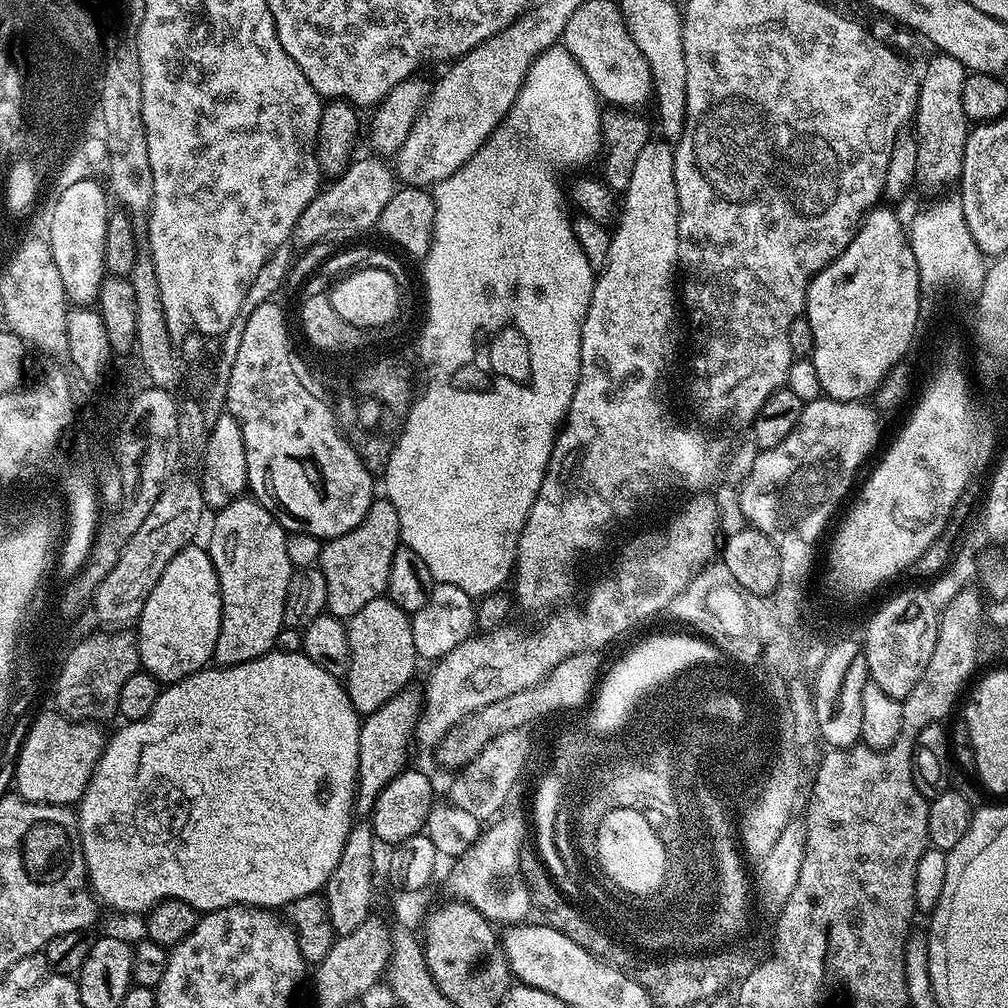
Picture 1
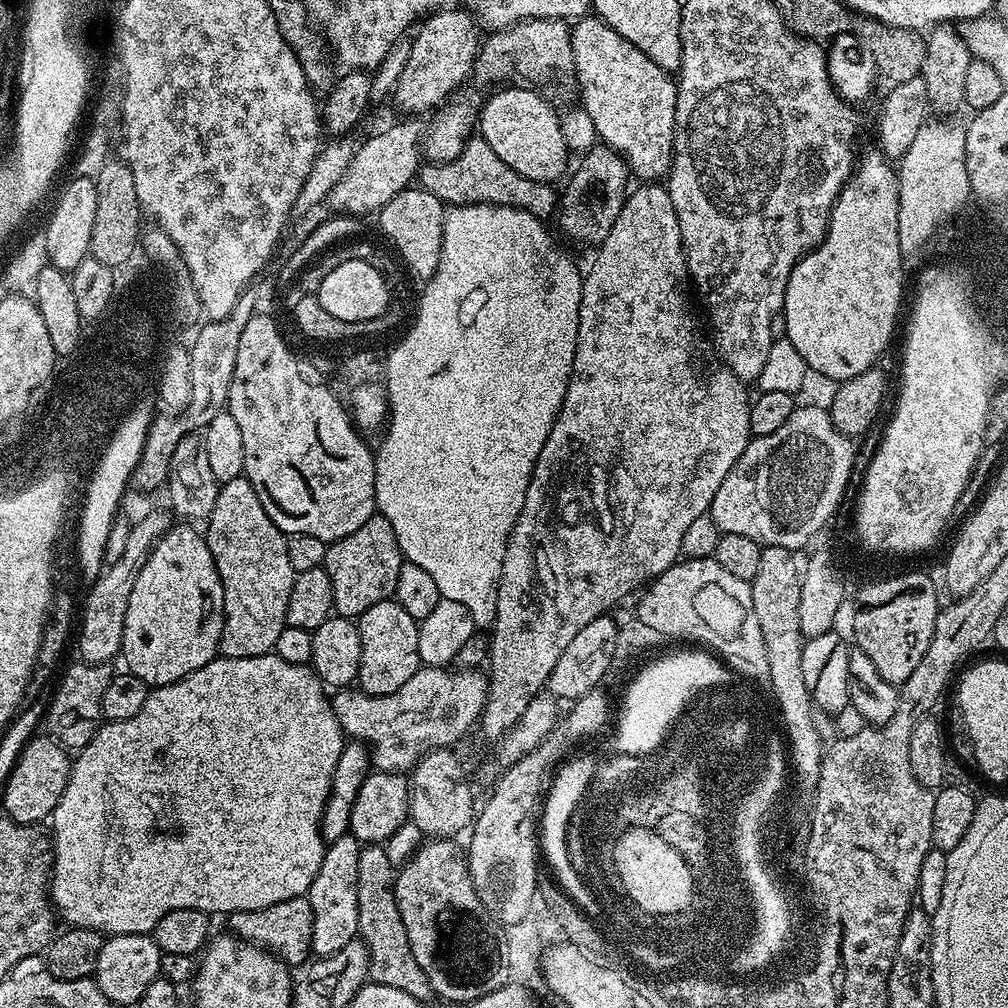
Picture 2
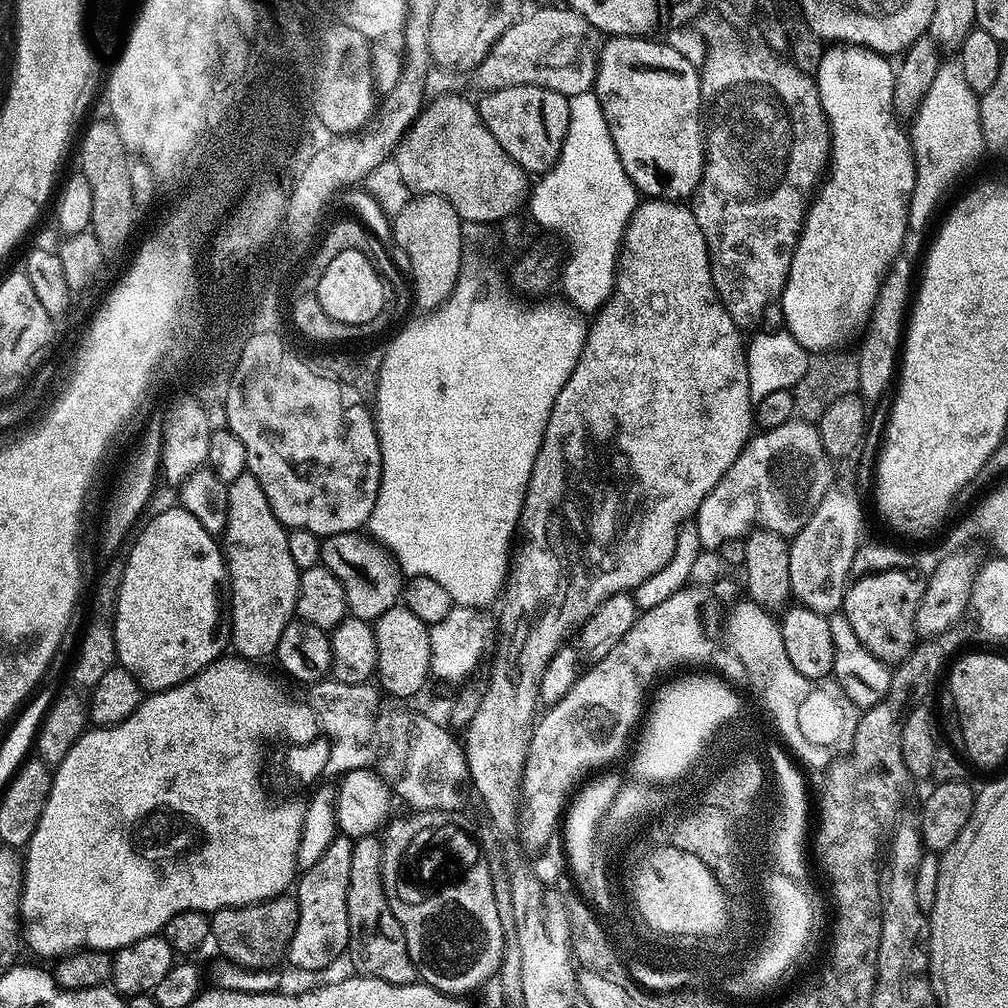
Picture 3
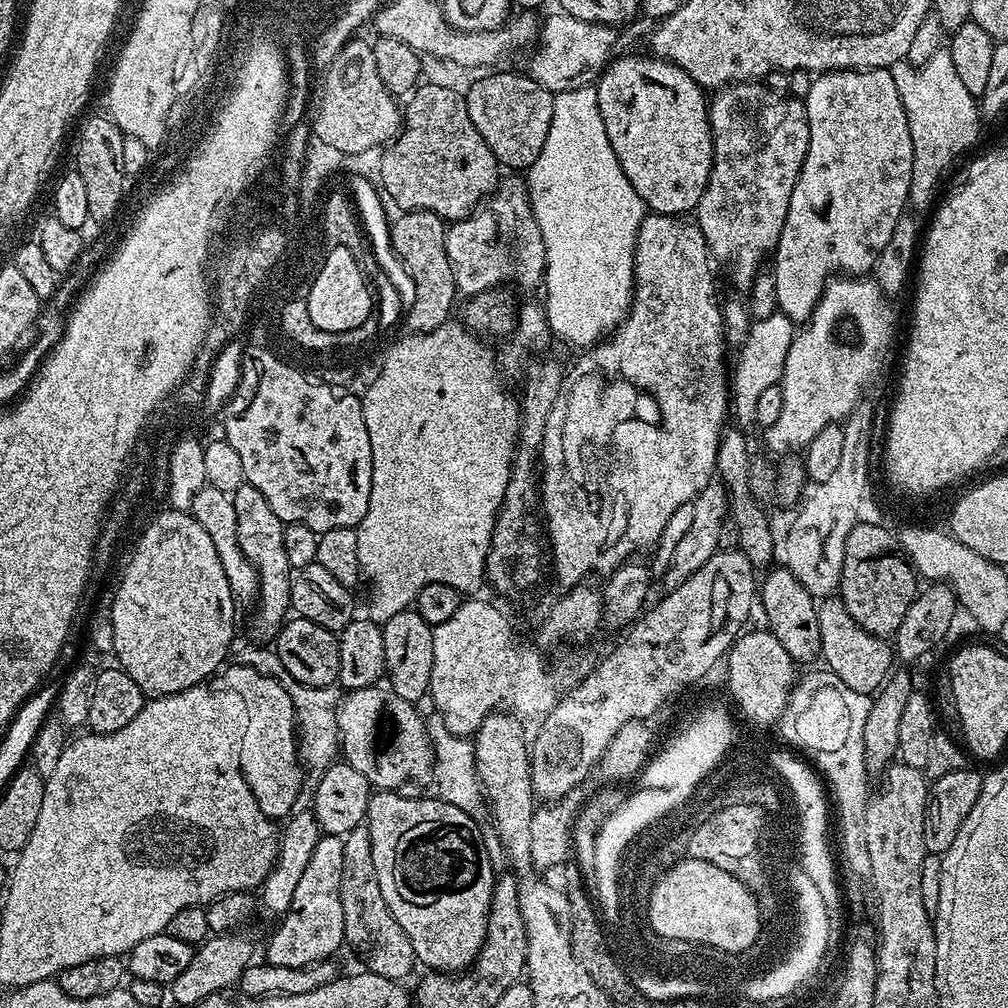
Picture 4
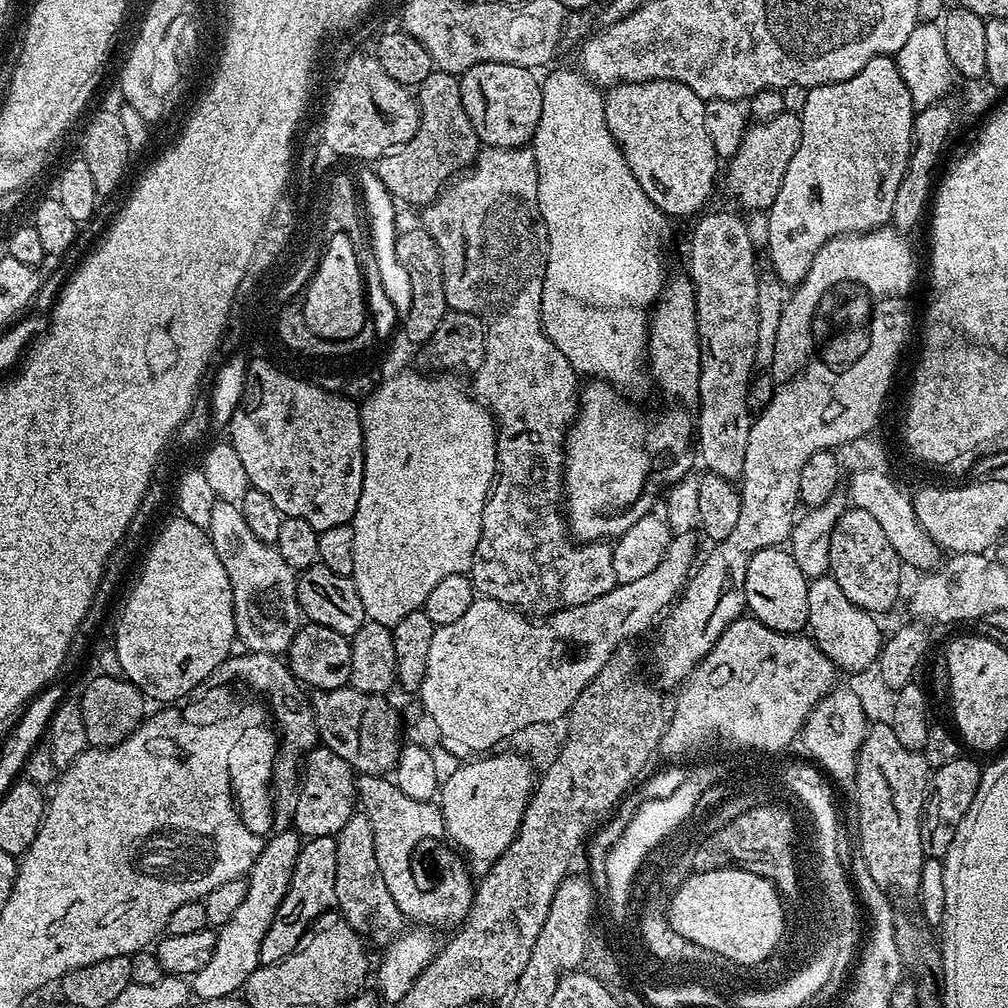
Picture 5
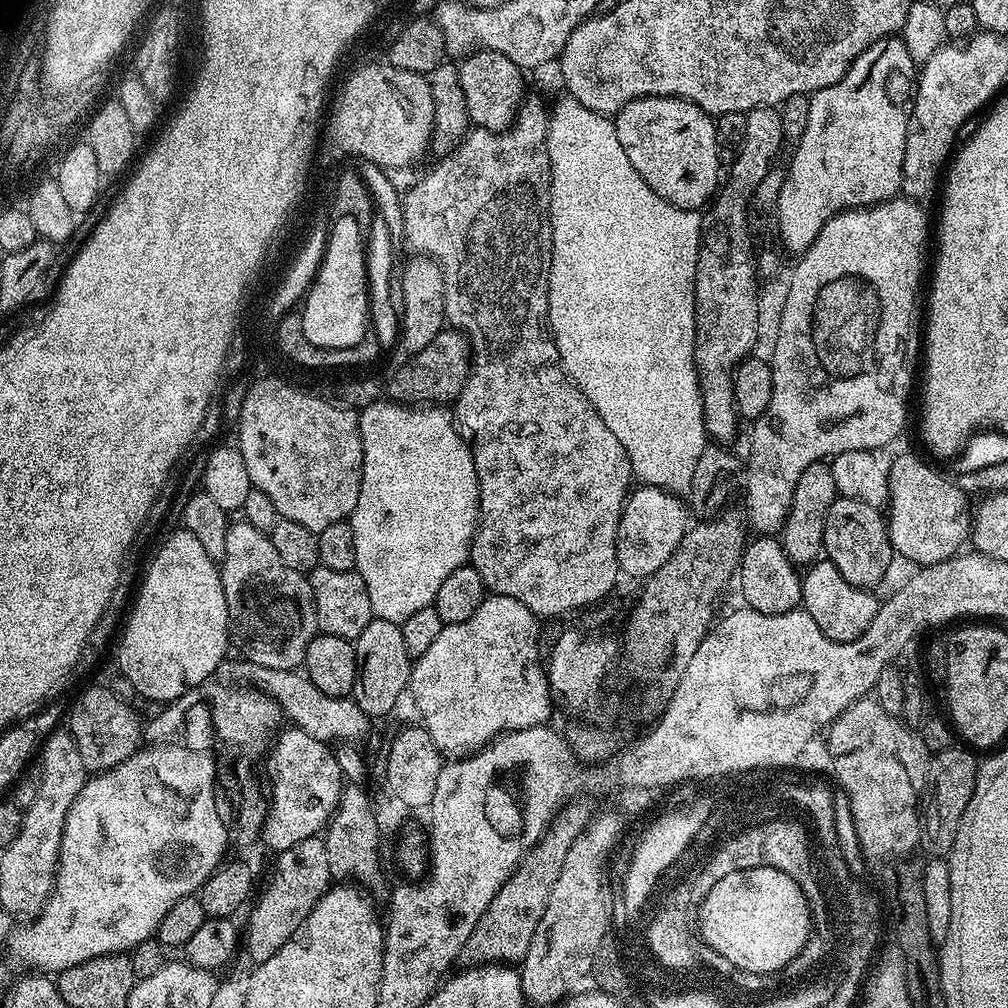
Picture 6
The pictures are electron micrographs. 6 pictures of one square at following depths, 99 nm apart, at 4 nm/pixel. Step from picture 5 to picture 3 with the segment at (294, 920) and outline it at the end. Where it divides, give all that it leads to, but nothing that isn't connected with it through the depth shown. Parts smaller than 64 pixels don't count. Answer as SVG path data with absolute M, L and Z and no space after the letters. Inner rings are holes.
M336 835L330 846L326 846L322 858L318 858L314 866L303 869L295 885L298 926L294 930L294 938L288 947L286 960L304 972L320 972L323 968L330 967L339 956L345 955L348 947L346 894L350 890L350 857L353 854L353 837Z

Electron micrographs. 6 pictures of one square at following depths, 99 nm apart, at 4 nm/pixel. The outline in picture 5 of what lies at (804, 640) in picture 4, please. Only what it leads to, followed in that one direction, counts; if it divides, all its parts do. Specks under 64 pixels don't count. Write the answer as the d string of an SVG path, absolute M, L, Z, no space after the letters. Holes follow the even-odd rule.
M787 547L758 550L758 554L750 558L750 566L746 566L747 611L775 632L803 633L807 629L810 614L809 583L809 577L798 570L798 562L794 562Z

